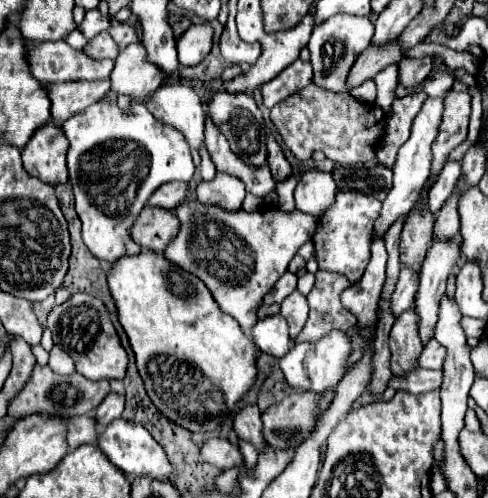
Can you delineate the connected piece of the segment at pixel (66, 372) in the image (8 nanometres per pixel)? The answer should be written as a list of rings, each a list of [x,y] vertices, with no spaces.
[[[58,346],[52,348],[52,352],[50,352],[50,364],[48,366],[52,368],[52,372],[62,374],[62,376],[70,376],[70,374],[76,372],[76,366],[72,364],[72,358],[66,352],[62,352]]]

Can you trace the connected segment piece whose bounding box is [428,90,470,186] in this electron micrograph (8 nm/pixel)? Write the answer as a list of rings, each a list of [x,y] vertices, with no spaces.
[[[448,90],[444,98],[444,116],[438,128],[438,136],[432,144],[432,168],[428,184],[432,186],[444,168],[448,154],[460,146],[468,136],[468,118],[470,118],[470,96],[464,92]]]

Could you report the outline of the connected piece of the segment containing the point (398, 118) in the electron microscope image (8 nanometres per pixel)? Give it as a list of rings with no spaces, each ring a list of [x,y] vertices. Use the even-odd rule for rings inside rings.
[[[418,92],[418,94],[410,94],[410,96],[394,100],[394,104],[388,112],[388,118],[386,118],[384,140],[380,142],[380,148],[376,152],[378,160],[384,166],[392,168],[400,146],[410,136],[410,124],[416,118],[416,112],[420,112],[420,104],[424,104],[426,98],[428,98],[428,94]]]

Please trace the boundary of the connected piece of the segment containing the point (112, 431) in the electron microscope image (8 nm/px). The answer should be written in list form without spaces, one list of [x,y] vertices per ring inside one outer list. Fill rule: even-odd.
[[[114,420],[100,436],[98,440],[100,450],[108,456],[108,460],[120,468],[124,474],[132,474],[132,476],[150,476],[154,480],[170,480],[172,472],[174,472],[174,464],[168,460],[164,448],[150,436],[150,432],[132,422],[132,420]]]

